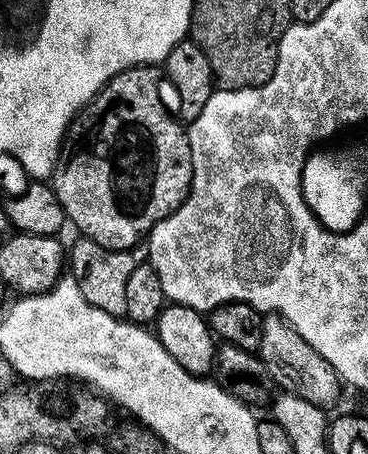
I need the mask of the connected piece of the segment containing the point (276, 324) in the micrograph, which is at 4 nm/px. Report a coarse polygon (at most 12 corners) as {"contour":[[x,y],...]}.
{"contour":[[279,315],[265,318],[267,374],[323,409],[339,401],[336,370]]}

